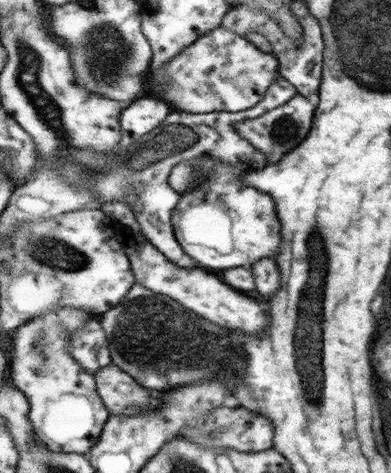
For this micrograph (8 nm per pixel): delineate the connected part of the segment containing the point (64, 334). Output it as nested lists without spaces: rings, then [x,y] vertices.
[[[60,308],[55,312],[46,313],[32,320],[24,321],[24,326],[14,332],[14,354],[10,363],[9,376],[12,383],[20,391],[27,395],[31,402],[30,418],[32,422],[32,432],[34,432],[34,442],[40,446],[46,446],[50,452],[70,452],[74,454],[84,454],[86,456],[102,432],[104,423],[110,417],[110,410],[104,405],[100,398],[98,386],[96,386],[95,376],[89,374],[85,368],[76,361],[68,349],[68,332],[80,330],[88,320],[95,315],[86,310],[76,308]]]

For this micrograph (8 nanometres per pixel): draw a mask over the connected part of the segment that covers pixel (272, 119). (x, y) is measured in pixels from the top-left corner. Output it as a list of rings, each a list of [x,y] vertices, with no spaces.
[[[296,94],[286,104],[258,116],[258,118],[236,122],[234,129],[236,129],[236,133],[240,135],[240,138],[243,138],[244,143],[248,143],[266,153],[268,162],[276,163],[287,152],[291,152],[292,149],[307,138],[312,128],[316,107],[316,98]]]

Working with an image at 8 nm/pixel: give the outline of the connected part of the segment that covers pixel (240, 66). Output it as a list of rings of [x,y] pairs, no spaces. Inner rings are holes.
[[[218,27],[203,36],[196,42],[186,46],[180,54],[170,58],[168,64],[148,74],[150,79],[150,95],[164,101],[172,101],[175,110],[186,111],[194,114],[212,111],[238,112],[251,109],[252,106],[263,100],[272,82],[279,76],[279,60],[271,53],[264,53],[256,44],[236,30],[228,27]]]

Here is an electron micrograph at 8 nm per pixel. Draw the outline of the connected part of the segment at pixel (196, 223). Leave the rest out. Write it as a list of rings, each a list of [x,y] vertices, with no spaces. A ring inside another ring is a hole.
[[[208,154],[196,158],[196,166],[198,166],[196,176],[200,176],[203,184],[196,189],[190,189],[190,191],[180,194],[181,199],[171,214],[174,235],[183,252],[193,258],[197,267],[215,272],[236,269],[237,267],[247,268],[248,265],[263,260],[263,258],[274,259],[280,253],[283,244],[276,203],[274,203],[272,195],[268,195],[266,191],[244,185],[240,181],[240,176],[244,172],[256,168],[234,167]]]

